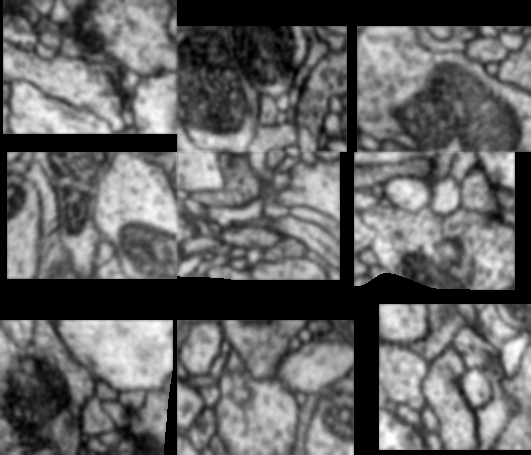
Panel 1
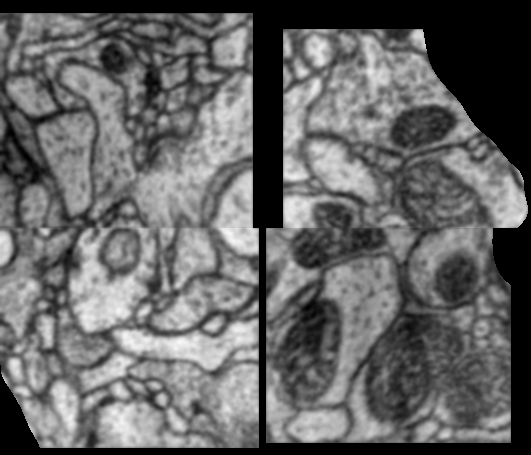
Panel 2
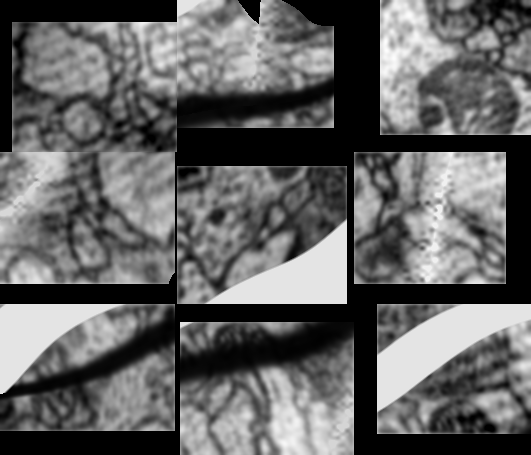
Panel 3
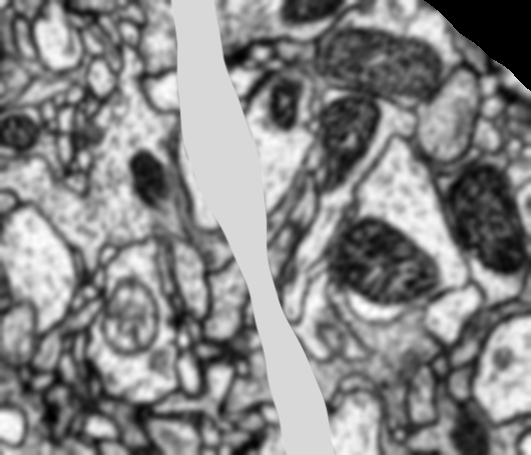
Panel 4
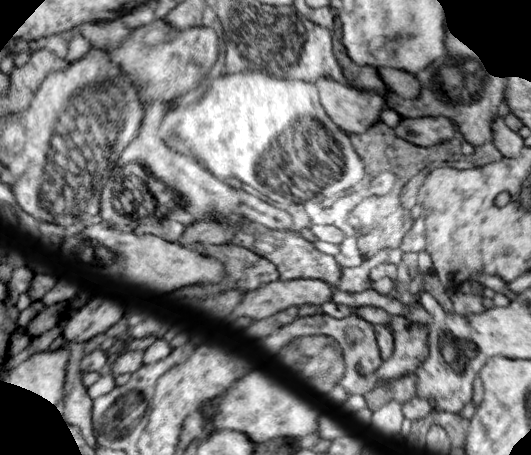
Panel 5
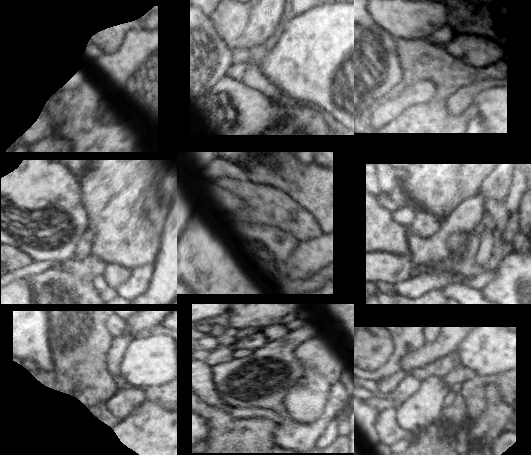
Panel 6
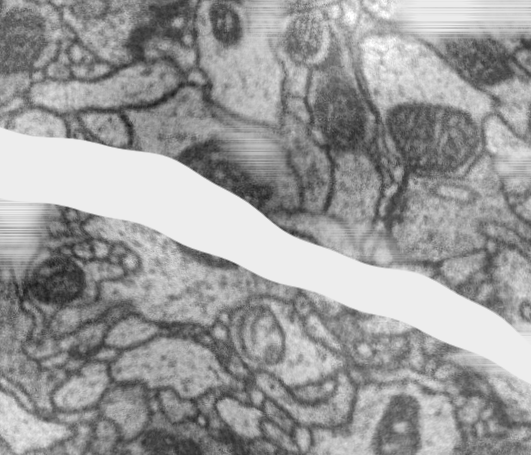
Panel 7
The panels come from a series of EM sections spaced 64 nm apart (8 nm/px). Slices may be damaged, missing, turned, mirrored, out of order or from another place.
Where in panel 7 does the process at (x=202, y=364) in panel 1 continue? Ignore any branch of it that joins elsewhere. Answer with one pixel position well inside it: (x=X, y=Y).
(x=79, y=53)

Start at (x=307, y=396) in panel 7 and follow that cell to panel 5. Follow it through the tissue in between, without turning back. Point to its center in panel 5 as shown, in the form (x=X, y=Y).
(x=384, y=336)

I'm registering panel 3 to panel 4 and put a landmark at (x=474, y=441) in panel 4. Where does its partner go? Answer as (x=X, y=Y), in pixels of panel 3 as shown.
(x=153, y=274)

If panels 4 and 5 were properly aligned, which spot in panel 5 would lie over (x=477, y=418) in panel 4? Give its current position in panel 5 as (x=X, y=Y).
(x=446, y=70)

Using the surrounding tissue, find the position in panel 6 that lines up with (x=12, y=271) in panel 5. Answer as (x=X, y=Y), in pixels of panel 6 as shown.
(x=89, y=258)

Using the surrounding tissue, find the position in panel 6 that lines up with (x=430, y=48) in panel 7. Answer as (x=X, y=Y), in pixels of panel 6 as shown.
(x=316, y=4)

